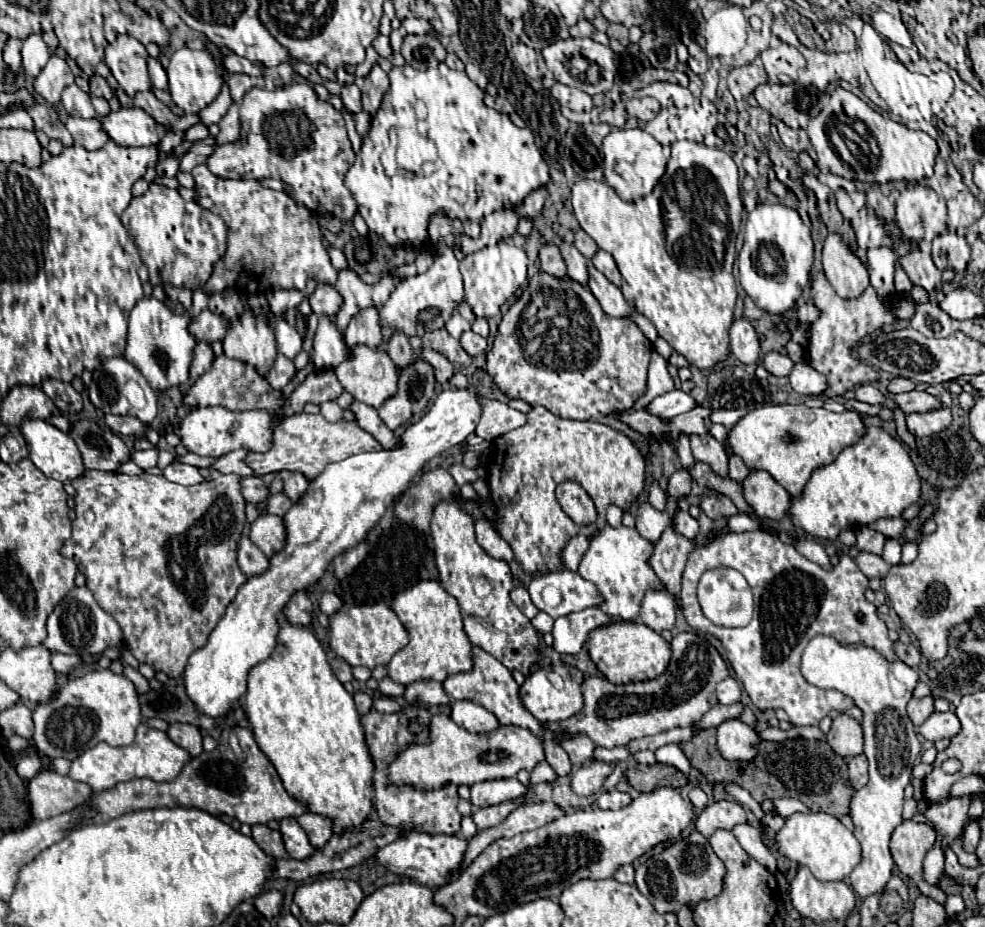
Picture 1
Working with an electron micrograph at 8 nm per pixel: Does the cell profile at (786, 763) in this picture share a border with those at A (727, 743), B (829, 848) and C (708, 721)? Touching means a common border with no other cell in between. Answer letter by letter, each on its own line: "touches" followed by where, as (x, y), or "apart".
A: touches (727, 758)
B: touches (826, 814)
C: touches (706, 729)

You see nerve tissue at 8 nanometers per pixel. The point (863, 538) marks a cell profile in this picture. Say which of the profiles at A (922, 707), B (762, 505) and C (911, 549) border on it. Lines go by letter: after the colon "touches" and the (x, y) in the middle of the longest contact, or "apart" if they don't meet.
A: apart
B: apart
C: apart

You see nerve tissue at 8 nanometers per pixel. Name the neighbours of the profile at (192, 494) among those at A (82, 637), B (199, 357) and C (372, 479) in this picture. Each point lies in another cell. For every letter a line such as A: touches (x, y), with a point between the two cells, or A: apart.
A: touches (107, 612)
B: apart
C: touches (214, 627)

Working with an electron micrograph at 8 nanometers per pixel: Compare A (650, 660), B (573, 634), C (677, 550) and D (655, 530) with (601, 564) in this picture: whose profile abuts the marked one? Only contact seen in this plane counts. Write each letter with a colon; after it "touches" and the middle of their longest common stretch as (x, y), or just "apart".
A: touches (625, 620)
B: touches (604, 612)
C: touches (654, 570)
D: touches (643, 536)

